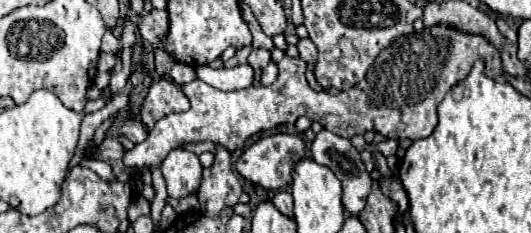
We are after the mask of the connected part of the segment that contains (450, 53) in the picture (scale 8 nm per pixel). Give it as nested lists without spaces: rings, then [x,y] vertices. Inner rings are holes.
[[[436,25],[432,29],[424,29],[422,33],[396,39],[378,55],[364,81],[336,95],[328,91],[314,91],[306,81],[306,61],[288,55],[280,61],[278,79],[270,87],[250,85],[248,89],[226,93],[196,79],[180,85],[192,107],[184,113],[170,113],[162,117],[154,129],[148,131],[148,137],[142,143],[136,143],[130,151],[126,151],[124,165],[130,169],[158,167],[172,149],[184,143],[212,141],[232,153],[242,149],[248,137],[282,123],[295,123],[302,115],[348,139],[364,135],[366,131],[376,131],[388,139],[424,139],[438,123],[438,103],[470,73],[476,59],[484,61],[484,73],[488,77],[498,79],[504,75],[500,53],[484,37]]]

